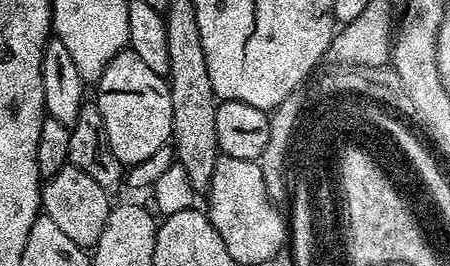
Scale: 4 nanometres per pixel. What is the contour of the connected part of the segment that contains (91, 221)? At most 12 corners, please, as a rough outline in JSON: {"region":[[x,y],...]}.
{"region":[[67,163],[43,181],[40,207],[70,242],[91,250],[109,189]]}

